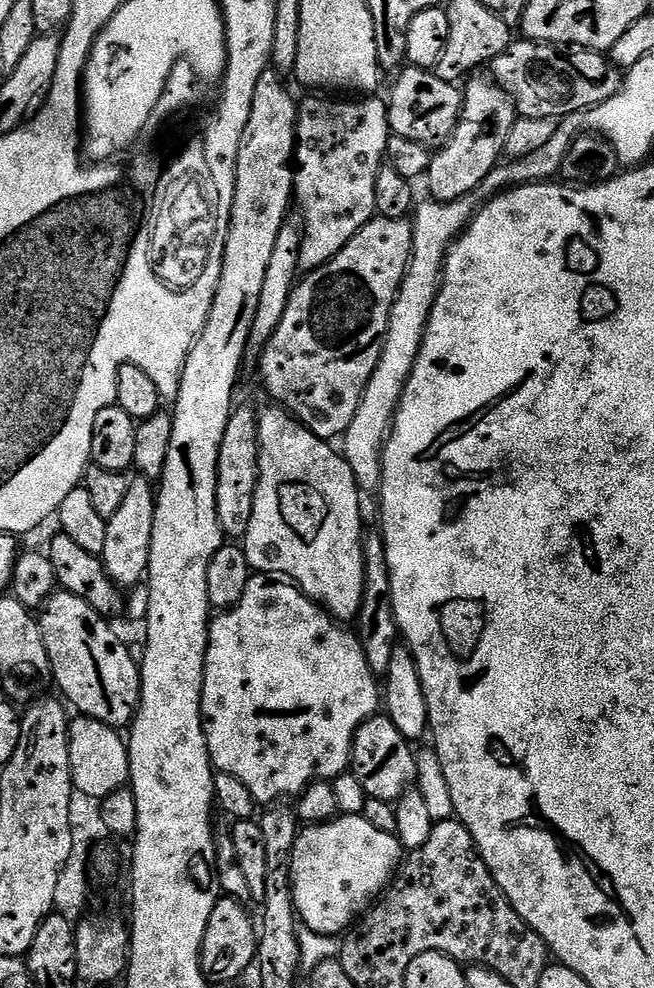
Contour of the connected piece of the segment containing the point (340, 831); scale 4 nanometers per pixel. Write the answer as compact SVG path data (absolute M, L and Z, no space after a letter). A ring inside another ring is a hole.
M341 814L325 824L301 827L292 855L292 893L299 923L323 936L347 933L391 885L401 863L400 841L393 833L370 826L362 814Z

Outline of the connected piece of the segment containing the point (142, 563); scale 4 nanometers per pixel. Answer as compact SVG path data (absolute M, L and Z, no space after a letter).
M141 476L133 477L127 486L126 497L117 514L108 519L106 546L104 547L104 568L110 578L121 589L132 588L148 575L150 562L150 542L154 530L156 513L156 490L153 483Z

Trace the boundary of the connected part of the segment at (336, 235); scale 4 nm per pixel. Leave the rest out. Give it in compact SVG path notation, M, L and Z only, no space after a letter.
M312 94L309 100L301 99L296 110L296 154L294 157L294 204L300 207L302 221L299 267L304 270L320 268L334 258L377 215L374 186L378 174L385 167L388 126L388 105L380 98L348 98L327 100L327 95Z

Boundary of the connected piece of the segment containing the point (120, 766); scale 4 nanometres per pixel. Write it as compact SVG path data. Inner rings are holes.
M77 715L68 726L68 749L72 787L79 795L81 792L93 802L99 802L129 783L128 746L125 737L117 729L89 716Z

